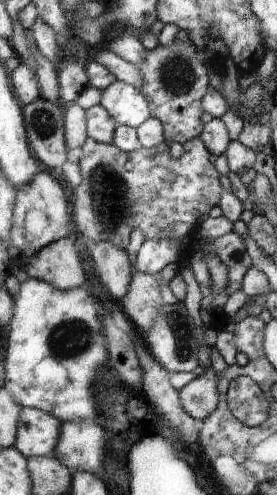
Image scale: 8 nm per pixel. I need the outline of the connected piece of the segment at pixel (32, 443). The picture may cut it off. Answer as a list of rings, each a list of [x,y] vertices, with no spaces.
[[[24,407],[16,447],[27,458],[54,455],[62,424],[63,421],[50,412]]]

